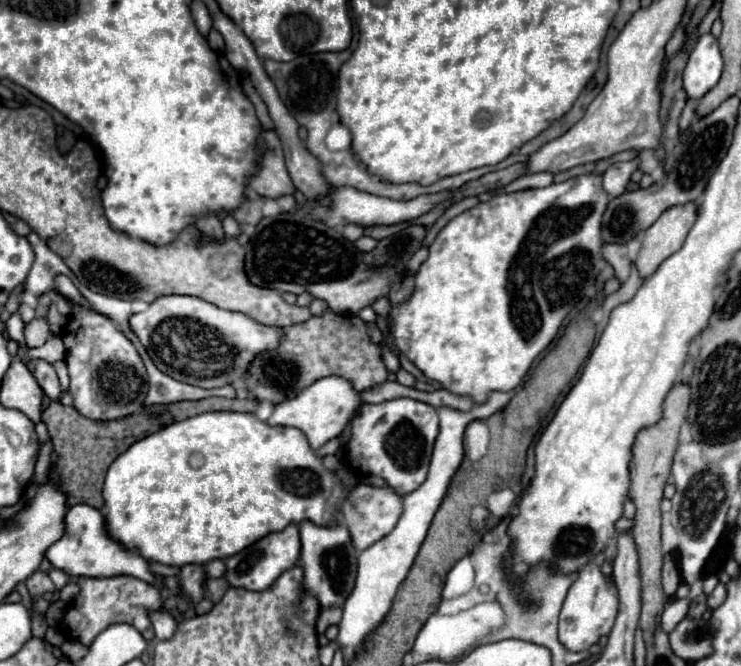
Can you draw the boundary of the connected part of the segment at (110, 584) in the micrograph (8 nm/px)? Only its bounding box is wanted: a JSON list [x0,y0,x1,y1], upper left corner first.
[61,575,161,645]

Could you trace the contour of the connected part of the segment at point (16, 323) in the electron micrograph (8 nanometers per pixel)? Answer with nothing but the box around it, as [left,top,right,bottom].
[7,313,25,347]

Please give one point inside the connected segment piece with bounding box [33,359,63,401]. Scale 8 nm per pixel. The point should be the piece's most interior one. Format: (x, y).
(44, 373)

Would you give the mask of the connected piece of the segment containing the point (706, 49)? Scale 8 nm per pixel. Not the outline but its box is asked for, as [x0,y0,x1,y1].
[683,33,723,99]

